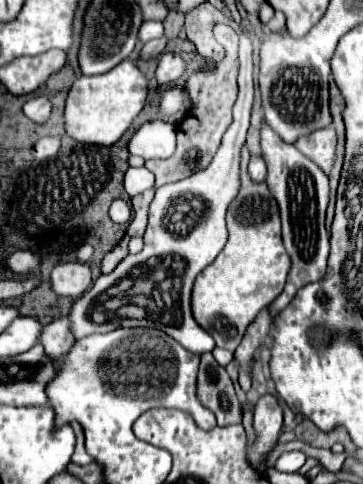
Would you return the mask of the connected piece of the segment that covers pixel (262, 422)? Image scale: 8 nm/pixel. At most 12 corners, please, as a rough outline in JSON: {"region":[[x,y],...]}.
{"region":[[275,396],[255,404],[257,444],[247,446],[247,460],[257,468],[277,444],[283,410]]}

